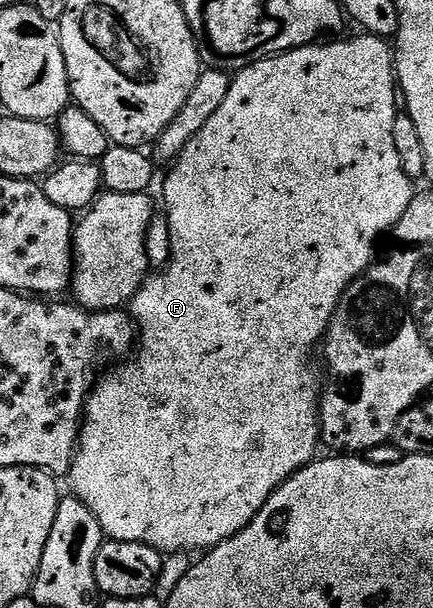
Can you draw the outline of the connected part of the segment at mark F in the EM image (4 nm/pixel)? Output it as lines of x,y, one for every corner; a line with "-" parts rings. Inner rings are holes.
357,36
351,41
334,41
331,45
302,45
237,70
216,115
204,123
202,130
173,162
174,170
162,185
165,216
172,235
170,262
165,269
147,276
128,306
138,336
136,352
125,363
118,363
111,373
103,372
91,388
82,414
78,449
68,474
68,480
74,484
73,496
79,497
94,512
109,540
139,541
166,555
194,549
209,551
239,533
295,471
315,460
317,453
314,452
320,449
320,381
318,385
310,356
325,338
338,300
346,288
374,264
374,244
378,236
393,230
416,195
415,182
404,175
400,154
392,139
392,123
400,112
400,93
396,88
396,62
391,42
381,37

